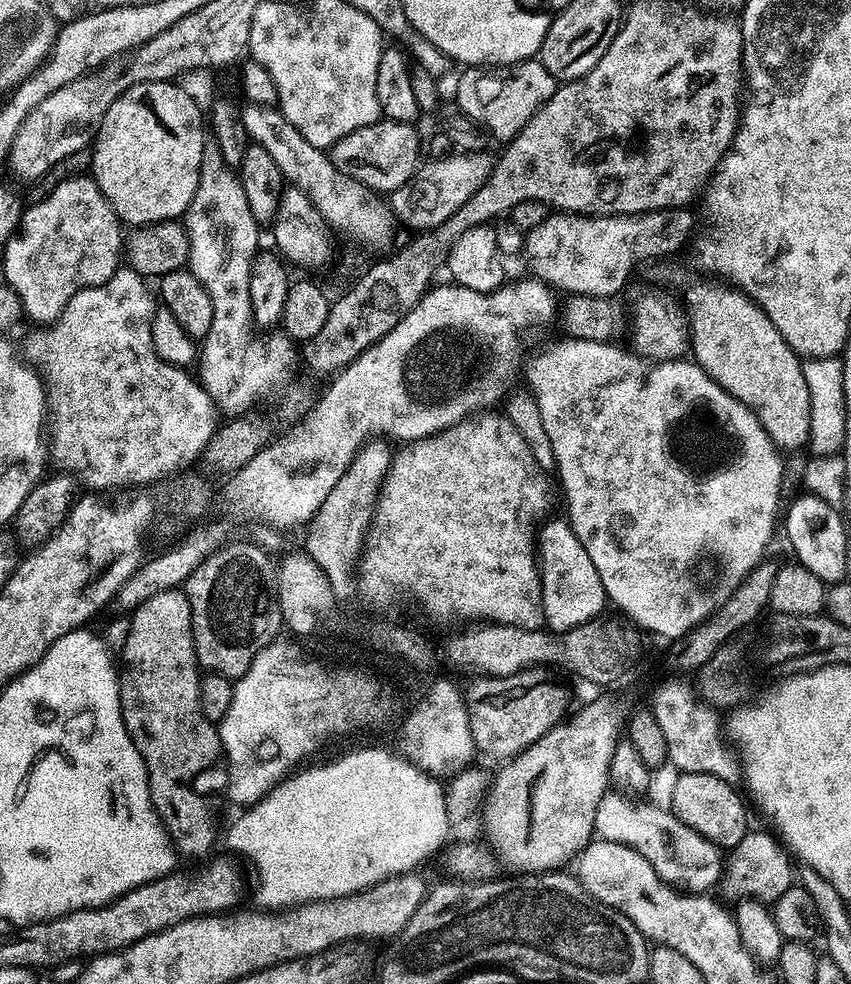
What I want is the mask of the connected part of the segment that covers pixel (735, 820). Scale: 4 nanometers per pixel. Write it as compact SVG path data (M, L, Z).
M689 772L679 773L675 777L676 785L672 788L670 811L677 816L690 830L698 830L702 838L731 850L746 838L750 830L748 812L744 809L744 800L735 791L733 785L713 775L696 775Z

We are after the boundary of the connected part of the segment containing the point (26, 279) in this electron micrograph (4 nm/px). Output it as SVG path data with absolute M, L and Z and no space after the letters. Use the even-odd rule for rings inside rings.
M72 174L69 175L69 180L66 178L61 179L56 184L48 196L42 198L36 203L29 203L23 209L20 217L20 223L16 226L16 231L12 233L12 237L8 240L7 244L3 245L2 252L4 252L4 273L2 279L8 284L13 295L18 301L19 307L22 309L23 315L28 315L30 319L37 320L37 325L48 326L51 325L53 320L59 318L62 310L66 306L66 302L70 302L70 298L74 298L74 294L78 294L87 288L97 288L102 286L110 277L116 273L117 268L122 264L122 232L120 236L120 228L122 229L122 221L117 216L116 211L110 206L110 202L100 192L95 180L88 174Z

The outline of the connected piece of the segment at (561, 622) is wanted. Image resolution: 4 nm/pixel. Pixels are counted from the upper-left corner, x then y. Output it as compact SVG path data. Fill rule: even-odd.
M567 519L546 521L540 528L540 537L535 537L534 552L538 557L545 625L549 629L552 627L556 634L563 634L593 623L606 605L602 578L598 578L598 570L594 570L594 562L590 562L586 546L578 542Z

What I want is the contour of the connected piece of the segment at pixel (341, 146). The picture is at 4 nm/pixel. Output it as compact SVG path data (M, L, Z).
M387 118L375 120L370 126L362 126L332 145L332 164L339 172L354 178L354 182L362 182L373 192L390 194L406 183L422 163L422 136L416 133L416 127L415 123Z

